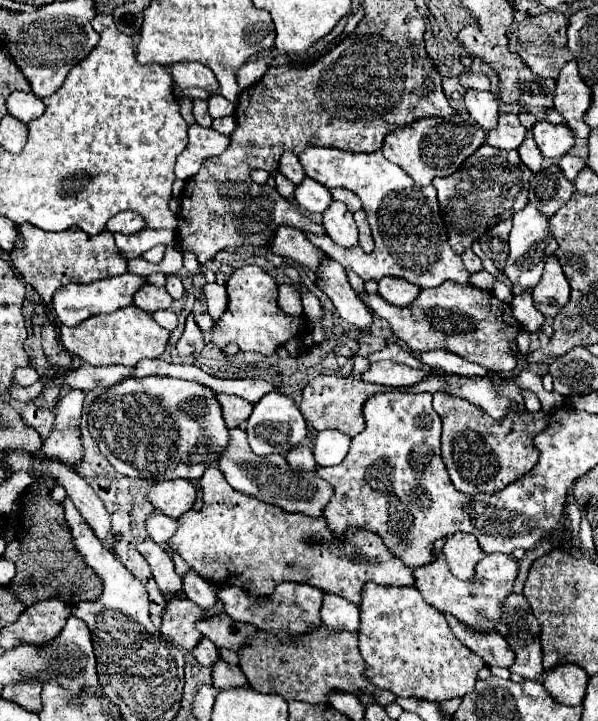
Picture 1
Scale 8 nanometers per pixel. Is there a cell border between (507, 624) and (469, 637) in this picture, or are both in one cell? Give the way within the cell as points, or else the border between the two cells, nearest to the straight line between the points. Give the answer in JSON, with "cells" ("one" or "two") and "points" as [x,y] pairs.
{"cells":"two","points":[[495,630],[504,636],[504,639],[515,653],[514,662],[509,668]]}

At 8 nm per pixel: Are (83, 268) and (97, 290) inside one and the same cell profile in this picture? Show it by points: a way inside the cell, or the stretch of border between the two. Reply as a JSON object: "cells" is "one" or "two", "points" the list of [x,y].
{"cells":"two","points":[[51,304],[53,294],[60,287],[65,287],[70,283],[88,284],[92,283],[92,281],[127,273]]}

